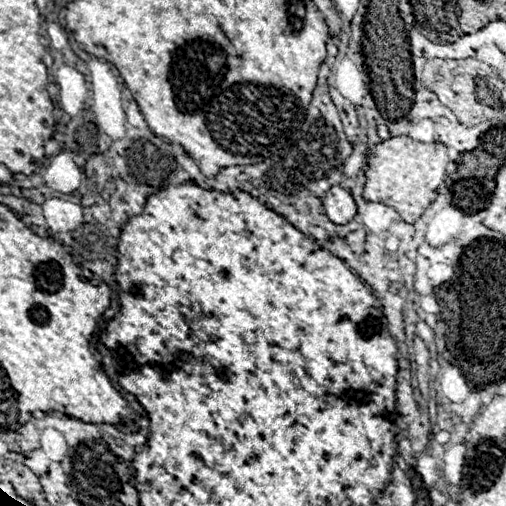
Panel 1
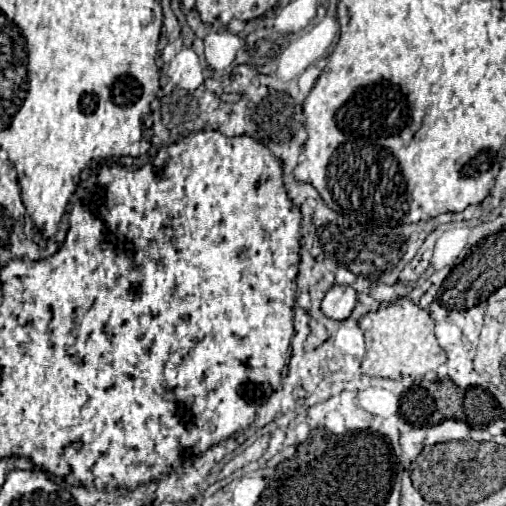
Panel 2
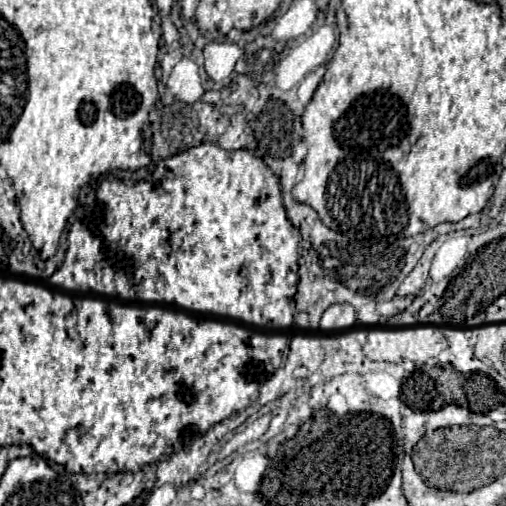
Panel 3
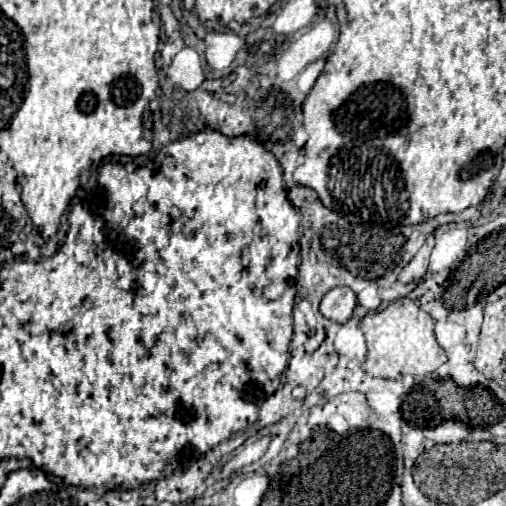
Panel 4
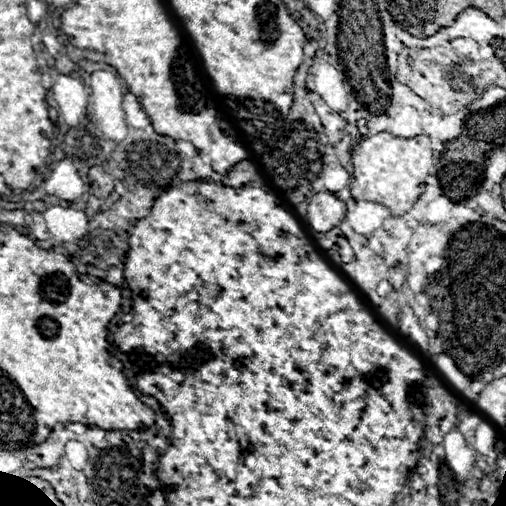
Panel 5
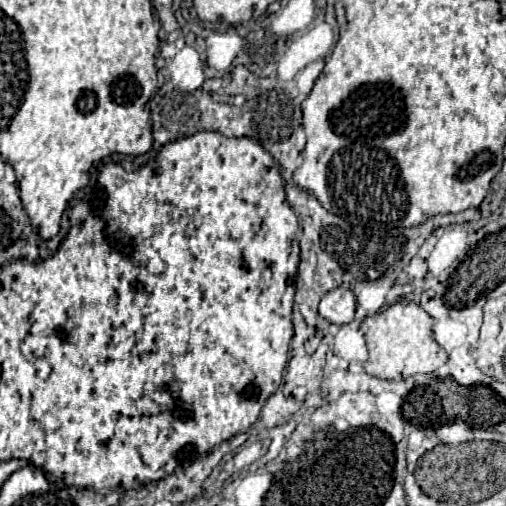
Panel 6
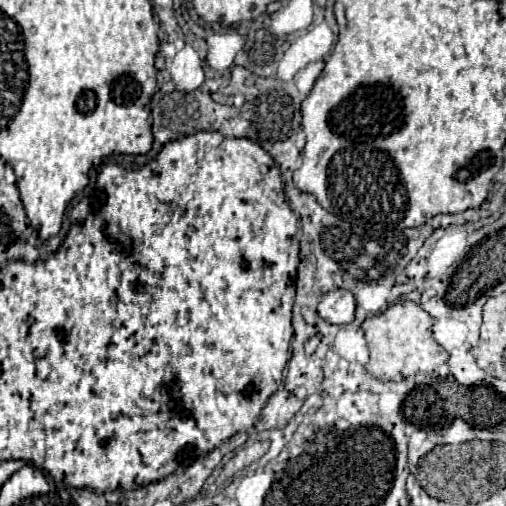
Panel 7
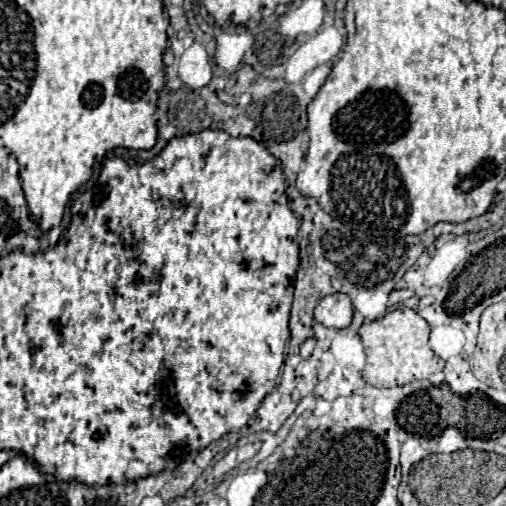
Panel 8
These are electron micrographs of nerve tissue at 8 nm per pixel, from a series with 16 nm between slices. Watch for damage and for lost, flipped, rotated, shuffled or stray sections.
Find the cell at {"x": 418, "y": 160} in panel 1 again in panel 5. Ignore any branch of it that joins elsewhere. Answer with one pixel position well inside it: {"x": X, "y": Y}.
{"x": 390, "y": 169}

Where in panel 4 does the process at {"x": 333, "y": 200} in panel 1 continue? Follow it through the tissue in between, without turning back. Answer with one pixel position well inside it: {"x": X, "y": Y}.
{"x": 338, "y": 304}

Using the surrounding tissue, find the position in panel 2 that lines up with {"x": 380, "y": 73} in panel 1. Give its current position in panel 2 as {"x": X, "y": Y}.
{"x": 473, "y": 267}

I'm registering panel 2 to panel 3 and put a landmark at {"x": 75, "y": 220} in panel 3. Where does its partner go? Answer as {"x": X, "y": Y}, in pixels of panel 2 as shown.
{"x": 76, "y": 201}

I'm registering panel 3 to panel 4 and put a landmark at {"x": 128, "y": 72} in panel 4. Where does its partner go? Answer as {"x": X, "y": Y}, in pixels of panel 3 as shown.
{"x": 127, "y": 81}

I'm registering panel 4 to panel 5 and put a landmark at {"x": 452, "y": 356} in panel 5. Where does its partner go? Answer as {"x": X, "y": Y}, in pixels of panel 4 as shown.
{"x": 271, "y": 486}

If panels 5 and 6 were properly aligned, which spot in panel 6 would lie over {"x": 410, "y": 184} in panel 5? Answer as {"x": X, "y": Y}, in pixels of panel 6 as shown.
{"x": 396, "y": 365}

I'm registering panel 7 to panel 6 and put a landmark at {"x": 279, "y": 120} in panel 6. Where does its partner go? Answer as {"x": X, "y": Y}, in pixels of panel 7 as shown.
{"x": 279, "y": 120}

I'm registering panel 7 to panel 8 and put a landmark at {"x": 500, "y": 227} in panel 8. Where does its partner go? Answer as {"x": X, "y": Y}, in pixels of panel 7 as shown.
{"x": 499, "y": 217}

